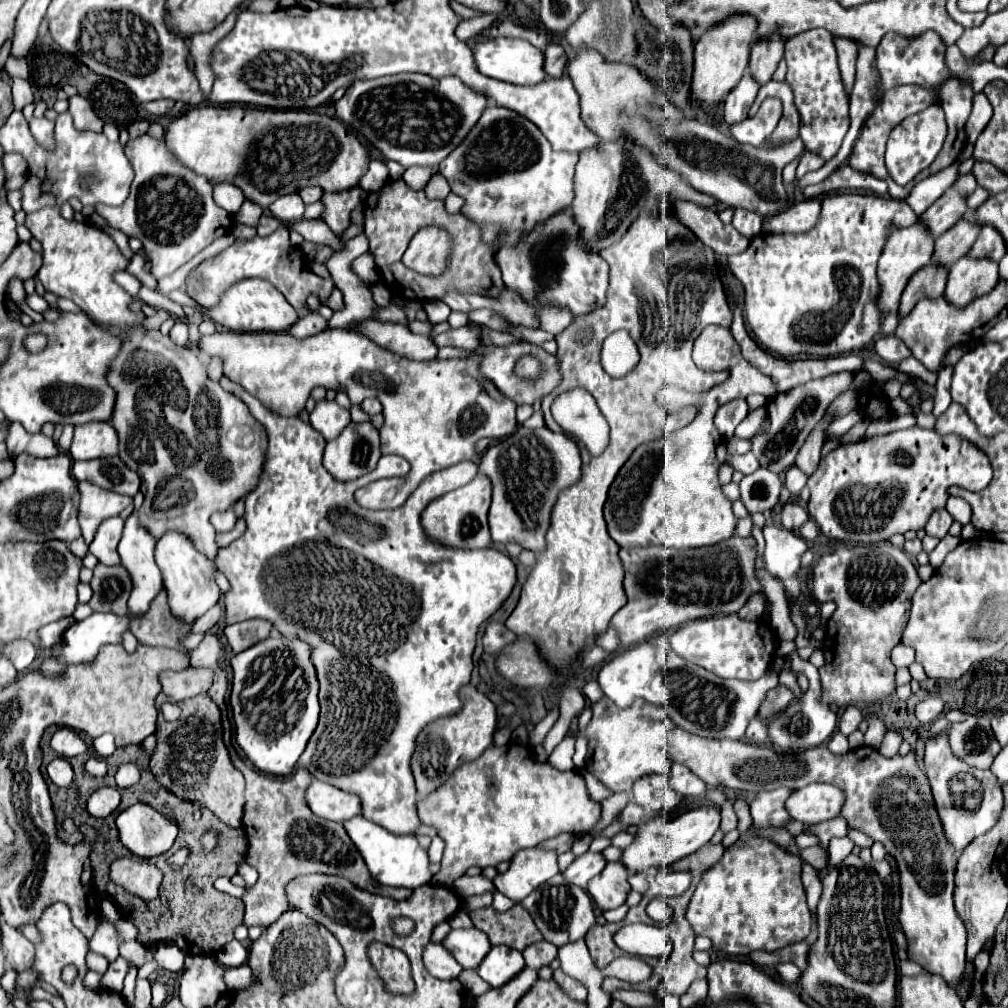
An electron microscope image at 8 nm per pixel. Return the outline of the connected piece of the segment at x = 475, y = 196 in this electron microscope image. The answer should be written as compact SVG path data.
M489 106L483 112L483 118L477 122L477 126L467 134L467 138L439 164L439 172L447 178L451 184L451 192L465 198L465 206L461 212L469 216L473 222L477 222L483 228L483 240L493 242L501 230L505 234L501 236L501 244L515 244L521 230L531 228L533 224L551 214L569 208L573 202L573 174L575 164L579 160L579 154L571 154L565 150L553 150L547 138L539 134L539 128L523 118L521 114L501 108L501 106Z

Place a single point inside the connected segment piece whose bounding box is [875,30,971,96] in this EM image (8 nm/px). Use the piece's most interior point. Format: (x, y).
(921, 61)

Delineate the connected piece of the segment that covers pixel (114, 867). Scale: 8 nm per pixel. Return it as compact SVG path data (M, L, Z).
M119 858L111 864L111 880L143 900L153 900L157 898L157 890L161 886L163 874L157 866L149 862Z

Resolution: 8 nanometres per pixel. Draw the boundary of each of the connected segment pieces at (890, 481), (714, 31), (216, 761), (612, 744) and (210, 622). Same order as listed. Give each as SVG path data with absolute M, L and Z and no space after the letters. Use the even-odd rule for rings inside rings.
M915 426L909 430L875 436L857 444L839 446L831 450L807 482L811 490L809 514L811 518L815 518L819 530L829 538L839 538L857 544L873 544L889 540L893 534L921 530L929 520L931 512L945 506L949 498L947 490L951 486L961 486L971 492L979 492L991 482L991 476L993 468L987 454L973 442L967 442L967 438L959 438L957 434L941 436L935 434L935 430L923 430Z
M735 14L735 18L727 18L719 26L711 26L695 44L695 70L691 82L691 96L699 102L699 106L707 112L713 110L741 80L747 70L749 50L755 40L755 18L749 14Z
M207 692L195 696L195 698L187 698L183 702L179 702L181 706L181 716L175 722L167 722L163 716L159 716L157 722L157 748L151 756L151 772L155 774L155 778L159 780L161 786L165 786L169 792L173 792L175 796L183 798L183 800L191 800L191 802L199 802L201 806L209 808L221 822L225 822L227 826L239 828L241 826L241 816L243 816L243 788L245 788L245 780L243 774L233 766L229 750L223 742L223 726L221 726L221 710L219 706L211 700L211 696Z
M601 698L593 704L593 718L587 726L587 770L613 794L629 792L635 780L647 774L669 774L671 760L667 754L667 734L671 728L673 722L659 706L637 700L627 710L621 710L609 698Z
M223 600L219 602L219 604L215 604L207 614L203 614L195 624L193 624L193 628L191 628L191 632L207 632L209 628L213 628L219 620L223 618Z

